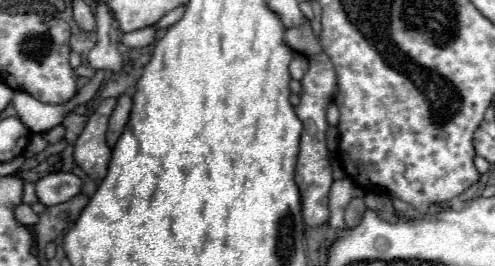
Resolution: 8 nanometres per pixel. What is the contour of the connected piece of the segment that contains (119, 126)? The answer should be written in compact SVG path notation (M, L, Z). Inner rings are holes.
M120 96L118 98L118 106L114 110L114 114L110 116L110 128L108 128L108 134L106 134L106 144L110 148L116 146L116 140L120 138L120 132L124 130L124 124L128 122L128 114L130 114L130 108L132 108L132 100L130 96Z

